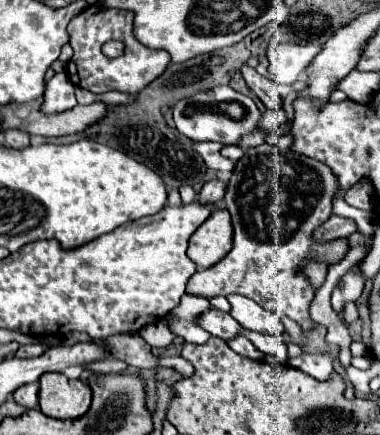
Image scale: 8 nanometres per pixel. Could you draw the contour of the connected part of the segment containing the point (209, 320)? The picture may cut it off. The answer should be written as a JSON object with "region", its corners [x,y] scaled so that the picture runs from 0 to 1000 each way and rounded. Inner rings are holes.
{"region":[[[550,708],[534,722],[518,726],[518,745],[545,759],[555,772],[571,772],[582,782],[608,782],[618,777],[618,768],[634,763],[634,749],[608,731],[608,722]]]}

